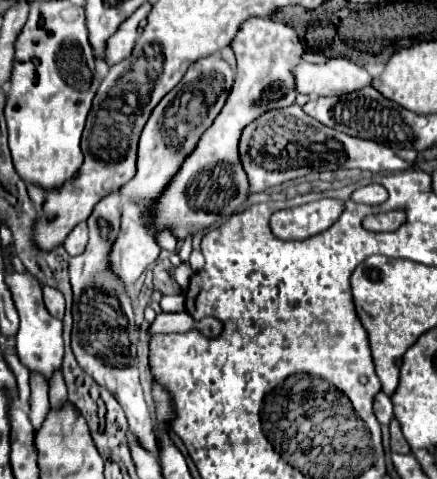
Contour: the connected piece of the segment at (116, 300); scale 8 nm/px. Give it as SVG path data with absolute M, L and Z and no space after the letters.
M112 194L96 204L92 216L88 218L90 240L86 252L70 258L70 284L74 290L74 330L72 330L72 350L84 372L88 372L100 386L108 388L116 400L122 404L128 422L130 434L138 440L142 448L156 454L160 444L156 442L154 422L148 410L148 404L142 394L138 358L136 358L136 324L132 300L126 292L122 280L108 268L108 254L120 232L120 196Z

